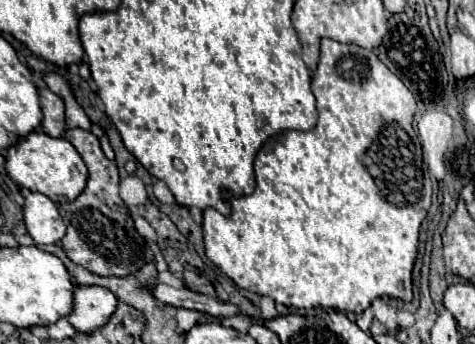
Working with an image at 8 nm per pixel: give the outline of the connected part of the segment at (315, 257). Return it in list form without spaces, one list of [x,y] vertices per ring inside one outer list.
[[[324,40],[324,42],[322,42],[322,46],[320,46],[320,62],[318,62],[318,68],[316,68],[316,72],[314,72],[314,76],[312,76],[312,92],[314,92],[314,96],[316,96],[316,106],[318,106],[318,124],[316,124],[316,128],[312,128],[312,130],[308,130],[308,132],[296,132],[296,130],[288,130],[288,132],[280,132],[280,134],[276,134],[276,136],[272,136],[272,138],[268,138],[268,140],[266,140],[266,142],[264,142],[264,146],[262,146],[262,148],[260,148],[260,152],[258,152],[258,154],[256,154],[256,160],[254,160],[254,172],[256,172],[256,188],[254,188],[254,192],[252,192],[252,194],[248,194],[248,196],[240,196],[240,198],[230,198],[230,196],[226,196],[226,198],[228,198],[228,200],[230,200],[230,206],[232,206],[232,216],[230,216],[230,218],[226,218],[226,216],[222,216],[222,214],[220,214],[220,212],[218,212],[218,210],[214,210],[214,208],[206,208],[206,210],[204,210],[204,224],[202,224],[202,230],[204,230],[204,244],[206,244],[206,256],[208,256],[208,258],[210,258],[210,260],[212,260],[212,262],[214,262],[214,264],[216,264],[216,266],[218,266],[218,268],[220,268],[220,270],[222,270],[222,272],[224,272],[224,274],[226,274],[226,276],[228,276],[228,278],[232,278],[232,280],[234,280],[234,284],[236,284],[236,286],[240,286],[240,288],[244,288],[244,290],[250,290],[250,292],[256,292],[256,294],[260,294],[260,296],[268,296],[268,298],[272,298],[272,300],[274,300],[274,302],[278,302],[278,304],[284,304],[284,306],[292,306],[292,308],[316,308],[316,306],[322,306],[322,308],[336,308],[336,310],[340,310],[340,312],[354,312],[354,314],[362,314],[362,312],[364,312],[364,310],[366,310],[366,308],[370,308],[370,304],[372,304],[372,302],[374,302],[374,300],[376,300],[376,298],[396,298],[396,300],[402,300],[402,302],[412,302],[412,268],[414,268],[414,260],[416,260],[416,256],[418,256],[418,242],[420,242],[420,226],[422,226],[422,222],[424,222],[424,218],[426,218],[426,214],[428,214],[428,208],[430,208],[430,196],[432,196],[432,182],[430,182],[430,176],[428,176],[428,172],[426,172],[426,170],[422,170],[422,166],[424,166],[424,162],[422,162],[422,148],[420,148],[420,142],[418,142],[418,136],[416,136],[416,132],[414,132],[414,128],[412,128],[412,116],[414,116],[414,112],[416,112],[416,100],[414,100],[414,96],[412,96],[412,92],[410,92],[410,90],[408,90],[408,88],[406,88],[406,86],[404,86],[404,82],[400,82],[400,78],[396,78],[396,76],[394,76],[394,74],[392,74],[392,72],[390,72],[390,70],[388,70],[388,68],[386,68],[386,66],[384,66],[384,64],[382,64],[382,62],[380,62],[380,58],[378,58],[378,56],[376,56],[376,54],[374,54],[374,52],[370,52],[370,50],[366,50],[366,48],[360,48],[360,46],[352,46],[352,44],[340,44],[340,42],[336,42],[336,40]]]

